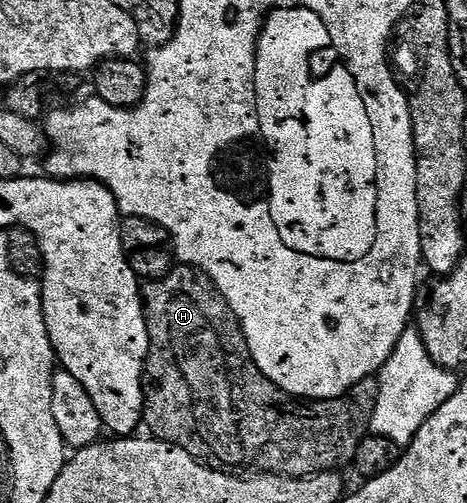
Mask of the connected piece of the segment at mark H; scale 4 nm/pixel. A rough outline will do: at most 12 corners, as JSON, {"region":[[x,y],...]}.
{"region":[[201,269],[141,286],[142,419],[223,461],[349,466],[377,376],[299,399],[267,379]]}

